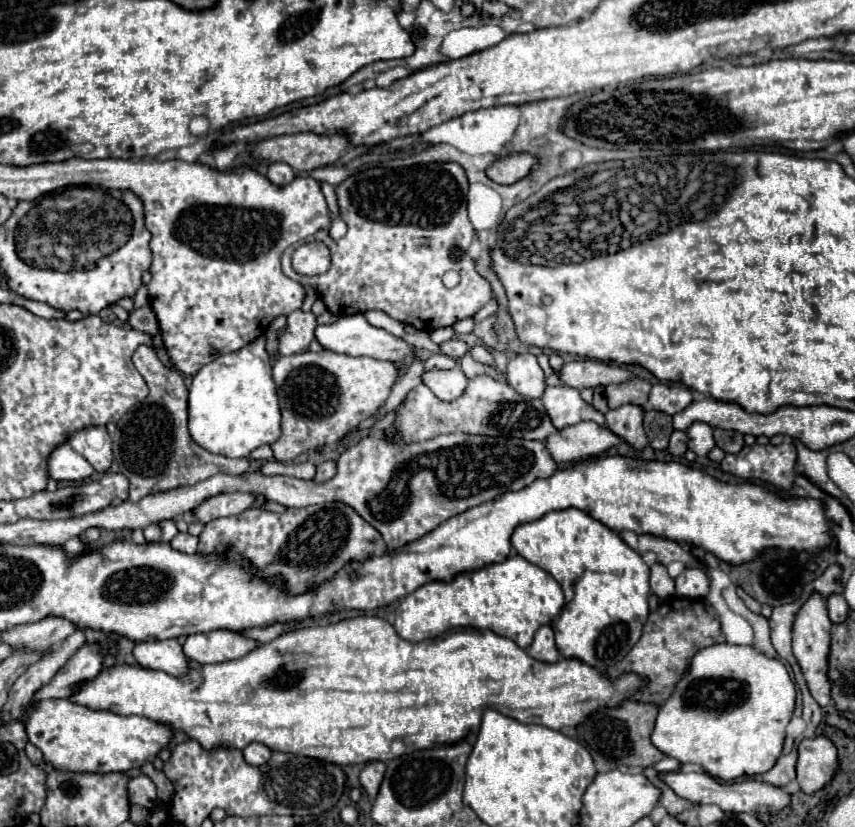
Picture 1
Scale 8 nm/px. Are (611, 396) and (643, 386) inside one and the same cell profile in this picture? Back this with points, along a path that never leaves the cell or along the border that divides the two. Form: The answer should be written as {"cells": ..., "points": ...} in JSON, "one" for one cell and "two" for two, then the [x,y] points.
{"cells":"one","points":[[627,392]]}

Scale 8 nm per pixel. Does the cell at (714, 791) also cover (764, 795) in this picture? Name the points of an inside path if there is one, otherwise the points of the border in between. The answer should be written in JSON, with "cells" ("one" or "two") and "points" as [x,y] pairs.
{"cells":"one","points":[[756,790]]}

